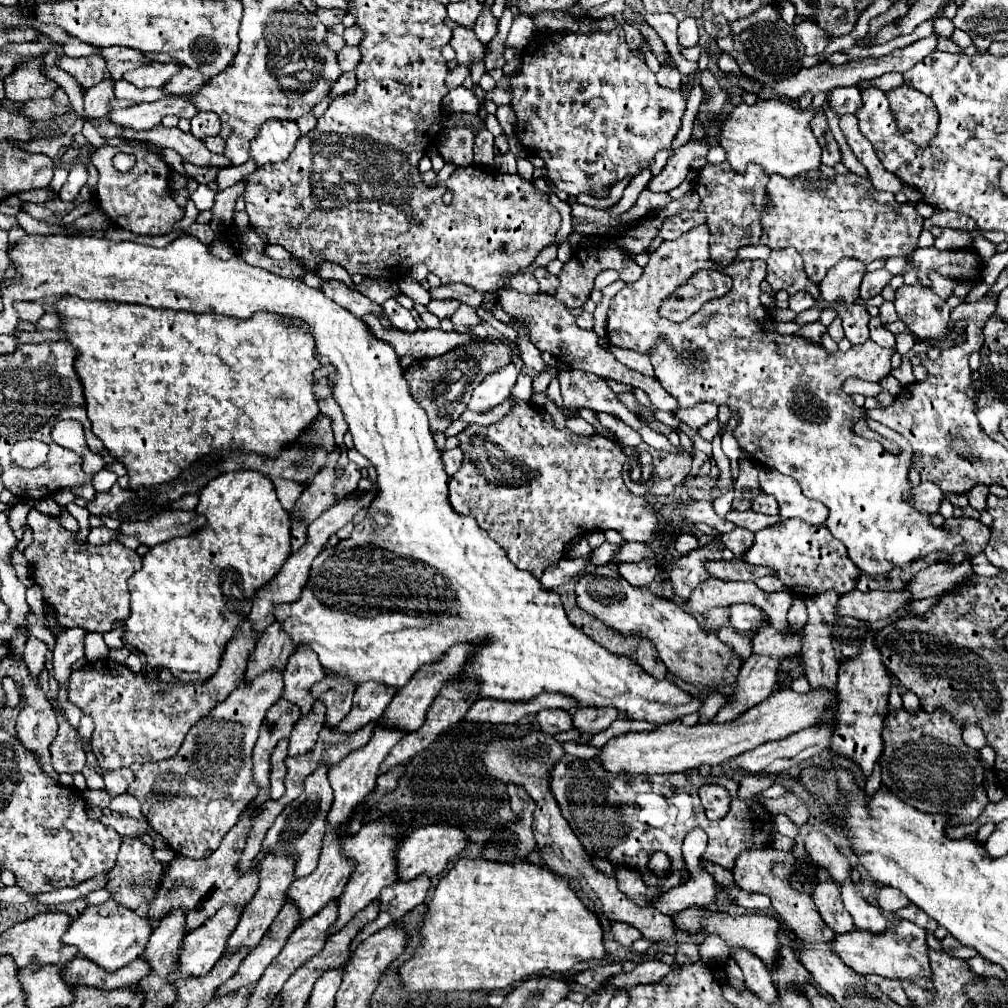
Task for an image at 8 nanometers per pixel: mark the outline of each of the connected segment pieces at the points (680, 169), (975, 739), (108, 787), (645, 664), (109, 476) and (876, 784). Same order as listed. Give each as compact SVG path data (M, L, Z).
M693 139L689 143L685 143L683 147L679 147L673 157L669 159L669 163L663 167L663 171L655 177L651 177L651 181L647 183L647 189L649 191L671 191L675 187L679 187L683 183L683 179L687 177L689 173L689 163L695 159L695 157L705 157L709 151L709 145L707 141L703 143L695 143Z
M977 725L967 727L967 745L973 747L973 749L985 747L985 735L983 735L981 727L977 727Z
M121 769L121 771L109 771L109 773L103 773L103 779L105 779L105 791L115 797L115 795L121 795L127 791L129 783L133 781L133 773L131 769Z
M641 639L641 645L639 645L637 653L635 653L635 661L637 661L637 665L641 669L645 669L655 679L665 679L667 669L661 663L661 659L659 659L659 655L657 655L657 651L655 651L655 647L653 647L653 643L649 639Z
M101 469L101 471L93 477L93 487L95 487L97 491L109 491L115 481L117 481L117 475L115 475L113 471Z
M877 763L875 769L873 769L873 773L871 773L871 777L869 777L867 783L865 783L865 795L867 795L867 797L875 795L875 793L879 791L879 787L881 787L881 767L879 767L879 763Z

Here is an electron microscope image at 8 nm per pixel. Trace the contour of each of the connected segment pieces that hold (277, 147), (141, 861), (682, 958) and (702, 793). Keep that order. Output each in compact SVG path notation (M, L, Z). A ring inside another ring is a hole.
M271 119L269 123L265 123L265 127L261 127L257 139L253 139L249 157L251 161L255 161L257 167L265 163L285 161L291 155L299 137L301 133L295 121Z
M123 837L117 861L113 871L109 871L109 885L107 889L111 891L113 899L117 899L117 903L131 907L131 909L139 909L141 905L149 903L149 899L153 899L153 895L157 893L157 887L165 875L165 869L159 861L155 861L151 857L153 849L147 847L141 839L133 839L133 837Z
M689 941L689 943L683 943L679 947L679 951L675 953L675 965L687 965L687 963L697 963L701 957L699 957L699 943L695 941Z
M705 784L698 789L698 794L705 807L705 815L709 819L717 821L729 813L731 795L725 787L717 784Z

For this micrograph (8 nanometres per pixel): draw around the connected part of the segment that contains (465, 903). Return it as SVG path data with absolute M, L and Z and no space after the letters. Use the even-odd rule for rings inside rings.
M459 859L455 867L443 875L439 881L433 899L429 903L427 915L423 917L423 945L415 951L415 957L399 967L399 977L403 983L405 991L501 991L513 983L519 983L527 977L537 977L537 975L567 975L575 963L587 961L587 959L603 959L607 955L605 945L603 945L603 927L599 917L583 905L583 901L575 895L575 889L571 887L569 881L563 877L557 877L553 871L533 865L533 863L495 863L487 859Z

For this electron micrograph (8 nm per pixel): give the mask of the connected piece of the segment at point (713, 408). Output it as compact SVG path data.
M699 403L699 405L695 405L695 407L691 407L691 409L683 409L683 411L679 411L675 417L679 419L679 421L683 421L687 427L691 427L691 429L699 429L699 427L703 427L703 425L707 425L711 419L715 419L717 417L717 405L715 403Z

